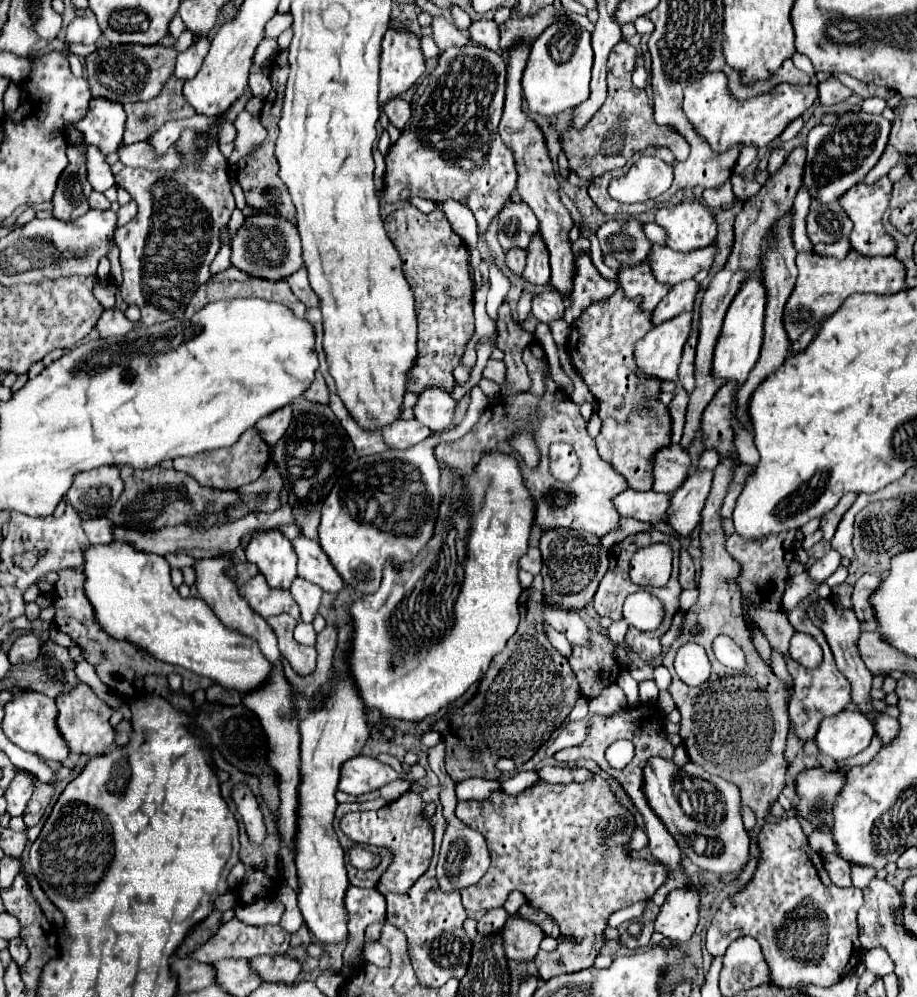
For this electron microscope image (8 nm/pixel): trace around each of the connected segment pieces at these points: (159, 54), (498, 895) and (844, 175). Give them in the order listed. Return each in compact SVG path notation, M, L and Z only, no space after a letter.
M122 44L122 46L108 46L106 50L100 48L86 56L86 70L88 82L92 88L94 98L106 98L120 104L150 100L154 98L164 82L174 72L176 50L172 46L140 46L140 44Z
M598 774L590 782L582 784L548 784L544 780L536 780L520 794L506 794L504 790L494 790L486 800L460 802L456 806L456 816L466 826L484 834L492 856L492 864L486 876L478 884L462 890L464 908L470 912L486 912L490 908L500 908L512 890L520 890L532 908L546 912L560 926L560 932L564 936L574 938L574 942L560 942L554 952L542 952L534 958L542 980L590 968L594 964L594 958L598 956L598 950L606 942L604 928L608 916L634 902L650 900L658 886L666 880L664 866L630 858L628 842L630 834L636 828L634 816L618 804L608 782Z
M842 114L840 120L832 126L818 124L808 134L808 158L804 184L808 186L812 198L820 202L834 202L854 184L864 180L864 176L880 160L890 134L890 122L882 114Z

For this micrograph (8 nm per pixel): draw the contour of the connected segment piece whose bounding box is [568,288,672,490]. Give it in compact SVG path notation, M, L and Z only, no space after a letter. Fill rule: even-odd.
M618 288L608 300L586 308L572 326L568 352L586 386L600 402L602 430L596 438L600 458L622 474L630 488L652 488L654 452L670 446L670 412L658 400L660 380L646 378L634 362L634 344L652 330L650 312L640 312L636 300L628 300ZM580 356L580 358L578 358Z

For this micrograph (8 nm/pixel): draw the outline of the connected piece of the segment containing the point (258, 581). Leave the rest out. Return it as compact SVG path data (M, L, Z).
M262 574L254 576L252 580L248 580L242 588L242 596L244 600L250 604L250 608L260 614L262 618L268 616L276 616L276 614L284 614L288 612L290 616L298 618L298 606L294 604L290 592L286 590L272 590L266 584L266 578Z

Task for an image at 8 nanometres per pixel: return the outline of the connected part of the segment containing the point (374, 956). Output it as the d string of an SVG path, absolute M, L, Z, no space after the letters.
M368 944L368 950L366 950L366 962L384 968L384 966L390 964L390 952L388 952L382 944Z

